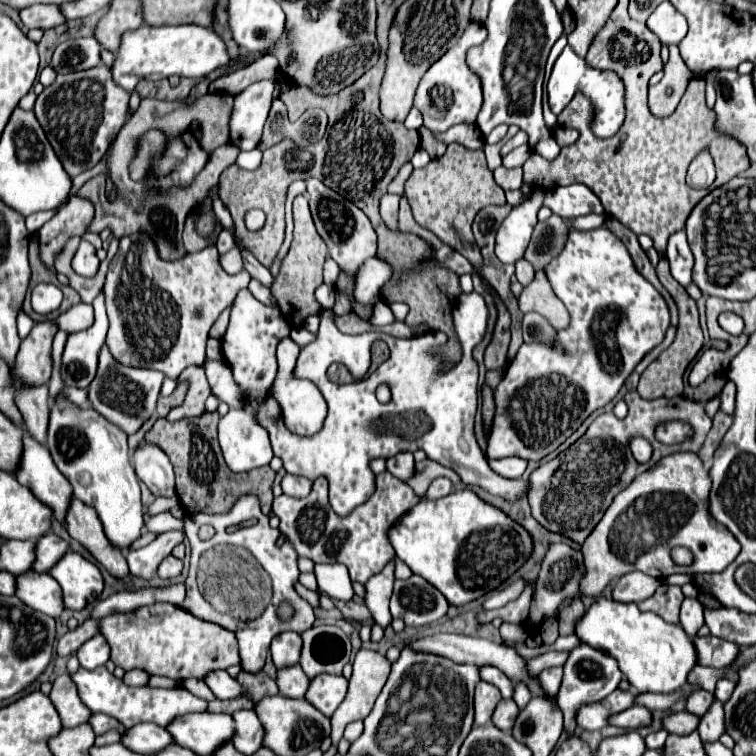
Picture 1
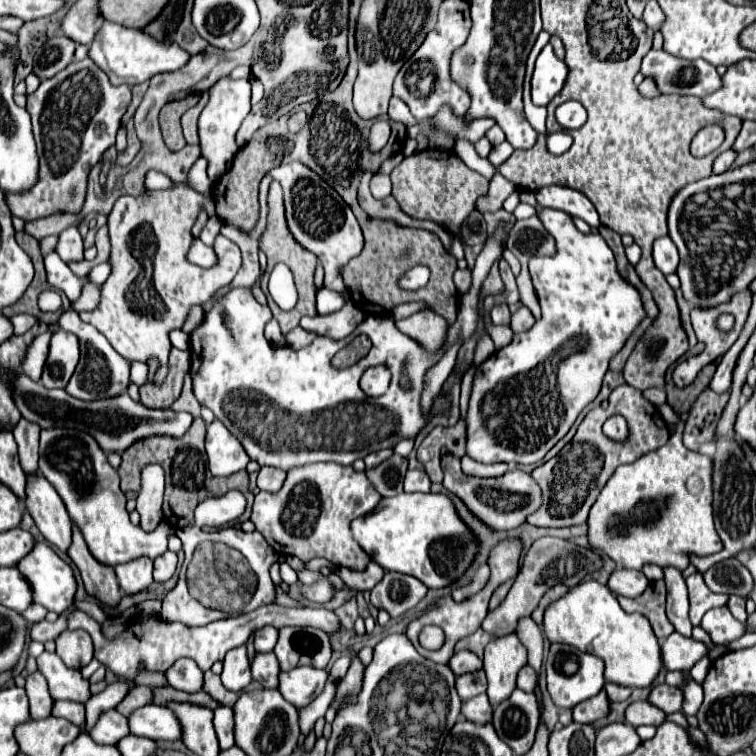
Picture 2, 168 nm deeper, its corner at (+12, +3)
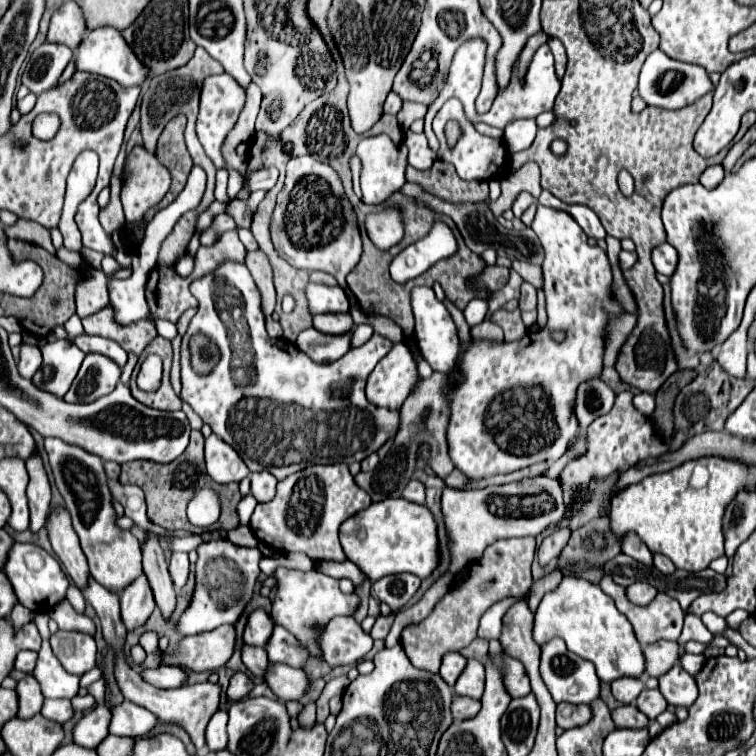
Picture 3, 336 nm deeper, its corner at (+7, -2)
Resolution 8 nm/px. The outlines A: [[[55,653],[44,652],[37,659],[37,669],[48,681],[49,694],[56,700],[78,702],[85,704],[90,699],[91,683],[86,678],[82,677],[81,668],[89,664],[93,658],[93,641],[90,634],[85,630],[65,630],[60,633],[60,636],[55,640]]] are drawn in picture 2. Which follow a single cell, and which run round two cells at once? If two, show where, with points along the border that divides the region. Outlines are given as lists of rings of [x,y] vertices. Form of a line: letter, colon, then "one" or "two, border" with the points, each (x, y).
A: two, border (55, 652), (67, 667), (74, 667), (80, 670)

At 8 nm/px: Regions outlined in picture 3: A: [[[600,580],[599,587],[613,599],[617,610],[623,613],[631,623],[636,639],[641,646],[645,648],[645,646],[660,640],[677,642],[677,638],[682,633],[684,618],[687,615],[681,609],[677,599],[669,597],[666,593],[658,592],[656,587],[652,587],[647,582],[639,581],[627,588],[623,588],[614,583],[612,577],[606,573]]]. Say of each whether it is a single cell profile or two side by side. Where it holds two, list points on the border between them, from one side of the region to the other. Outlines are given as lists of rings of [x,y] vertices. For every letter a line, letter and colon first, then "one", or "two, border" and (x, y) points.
A: two, border (626, 588), (625, 595), (632, 602), (639, 605), (651, 602), (658, 592)

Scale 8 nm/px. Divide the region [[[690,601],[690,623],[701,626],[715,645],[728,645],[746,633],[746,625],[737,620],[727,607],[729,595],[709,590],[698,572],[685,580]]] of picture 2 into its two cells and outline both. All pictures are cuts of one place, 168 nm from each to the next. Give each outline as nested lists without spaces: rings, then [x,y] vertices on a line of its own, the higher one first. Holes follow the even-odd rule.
[[[698,572],[685,580],[690,601],[689,618],[693,627],[701,624],[704,614],[712,608],[727,605],[729,595],[715,594],[709,590],[703,577]]]
[[[727,605],[708,610],[699,626],[707,632],[715,645],[735,643],[747,631],[745,623],[737,620]]]

